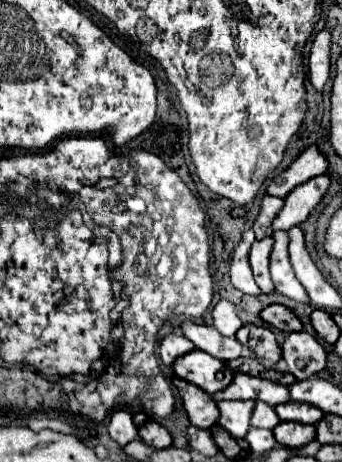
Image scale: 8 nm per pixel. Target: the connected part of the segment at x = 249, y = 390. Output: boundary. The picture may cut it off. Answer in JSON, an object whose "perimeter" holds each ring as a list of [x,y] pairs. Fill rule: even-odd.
{"perimeter":[[[235,373],[233,385],[229,385],[229,389],[223,389],[221,393],[215,393],[213,397],[217,401],[221,401],[221,399],[253,399],[253,401],[263,401],[271,407],[291,401],[287,385],[273,383],[269,379],[253,377],[247,373]]]}

